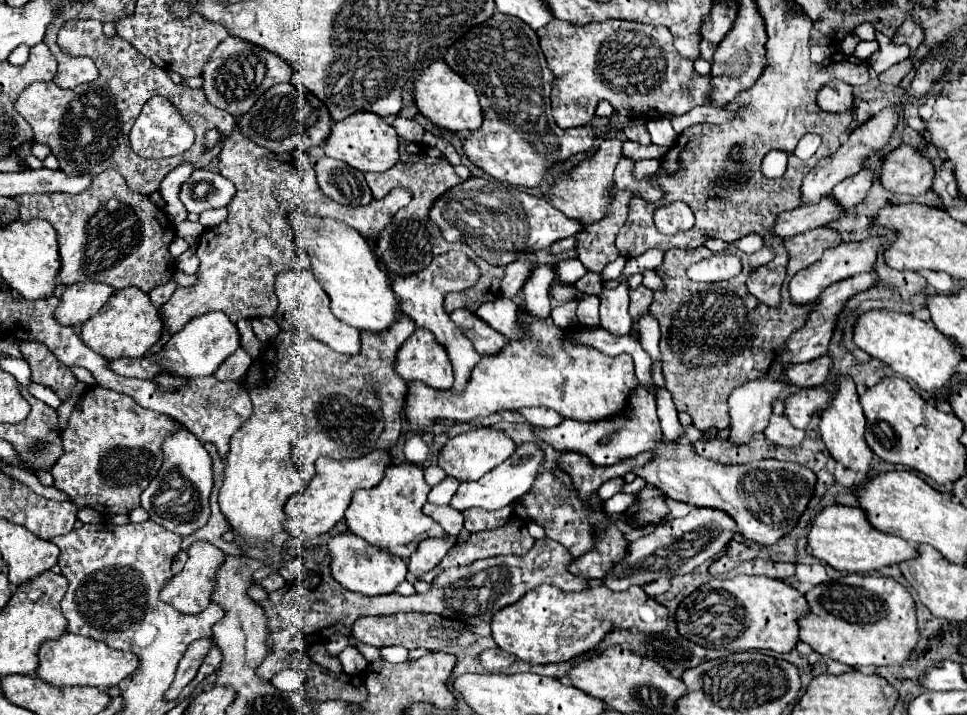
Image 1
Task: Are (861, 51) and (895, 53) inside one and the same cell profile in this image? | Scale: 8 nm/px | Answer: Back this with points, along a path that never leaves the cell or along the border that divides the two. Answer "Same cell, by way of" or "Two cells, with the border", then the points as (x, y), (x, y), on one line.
Two cells, with the border (868, 61), (880, 49), (880, 45), (878, 44), (878, 41), (875, 39)

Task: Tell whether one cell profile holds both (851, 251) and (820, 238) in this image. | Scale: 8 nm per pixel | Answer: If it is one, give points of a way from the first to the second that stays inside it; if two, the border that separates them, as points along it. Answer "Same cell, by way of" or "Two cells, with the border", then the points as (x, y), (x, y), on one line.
Two cells, with the border (792, 278), (800, 270), (808, 268), (814, 262), (821, 260), (828, 248), (835, 248), (841, 243)

